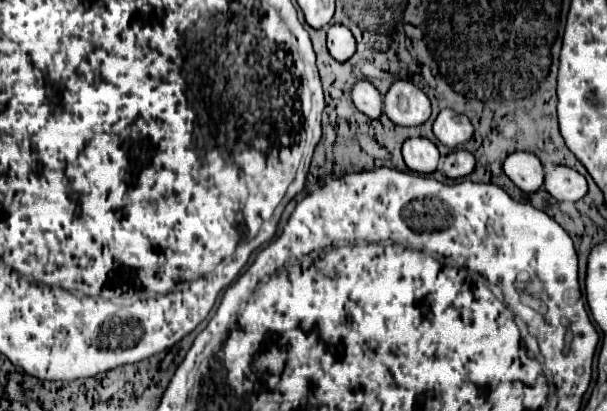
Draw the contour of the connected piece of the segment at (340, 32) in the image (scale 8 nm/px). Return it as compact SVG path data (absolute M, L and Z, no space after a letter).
M330 24L326 30L328 30L330 56L338 62L350 60L354 56L354 50L356 50L356 40L354 40L352 32L340 24Z

